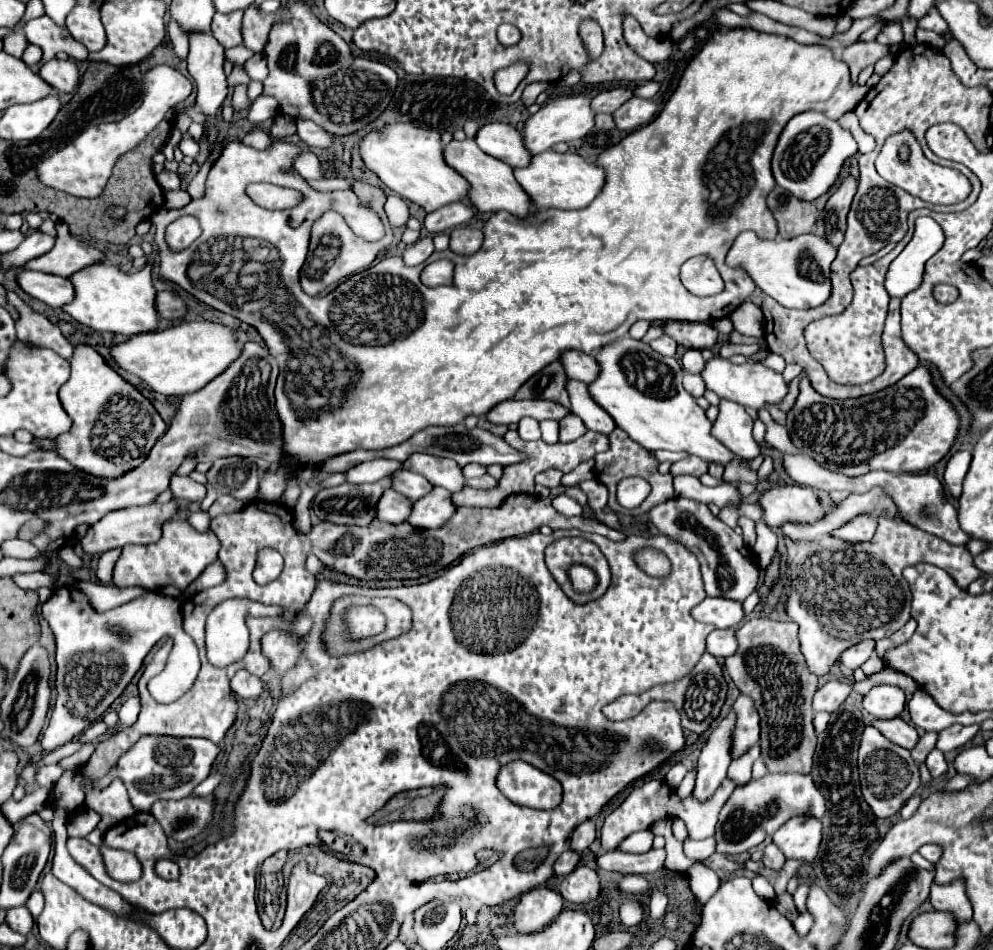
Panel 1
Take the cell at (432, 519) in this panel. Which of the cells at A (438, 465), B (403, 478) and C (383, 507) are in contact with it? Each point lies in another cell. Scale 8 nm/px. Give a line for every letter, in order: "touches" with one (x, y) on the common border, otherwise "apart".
A: touches (443, 488)
B: touches (423, 495)
C: touches (409, 513)

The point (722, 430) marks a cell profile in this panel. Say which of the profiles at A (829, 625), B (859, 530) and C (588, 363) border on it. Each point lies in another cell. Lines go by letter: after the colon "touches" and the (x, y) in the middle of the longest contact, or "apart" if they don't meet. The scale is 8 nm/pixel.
A: apart
B: apart
C: apart

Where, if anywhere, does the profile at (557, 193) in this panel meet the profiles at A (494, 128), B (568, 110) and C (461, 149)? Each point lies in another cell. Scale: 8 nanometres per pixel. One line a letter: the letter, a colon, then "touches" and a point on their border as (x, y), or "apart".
A: touches (525, 165)
B: touches (542, 152)
C: touches (523, 189)

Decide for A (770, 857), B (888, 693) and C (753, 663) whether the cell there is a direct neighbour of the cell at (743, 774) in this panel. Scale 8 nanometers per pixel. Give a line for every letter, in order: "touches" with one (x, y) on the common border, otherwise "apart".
A: apart
B: apart
C: touches (759, 750)

